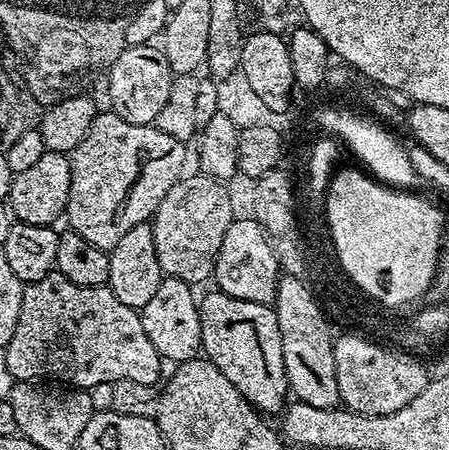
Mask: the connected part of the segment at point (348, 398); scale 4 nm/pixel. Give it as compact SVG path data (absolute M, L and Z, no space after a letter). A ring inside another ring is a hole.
M357 340L343 341L336 359L339 361L339 399L352 413L389 415L393 411L401 411L405 403L413 403L413 399L425 391L429 380L429 374L418 360L392 356L392 352L379 352L379 349Z

